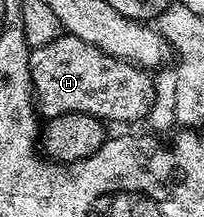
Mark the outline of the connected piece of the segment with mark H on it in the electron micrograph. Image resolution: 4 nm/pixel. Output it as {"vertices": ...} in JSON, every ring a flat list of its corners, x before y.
{"vertices":[[64,35,53,39,53,43,45,43,45,47,31,49,31,92,36,110,47,119,66,113,84,113,98,117,104,123,143,121,153,103,154,85,148,70,106,54,93,43,73,36]]}

